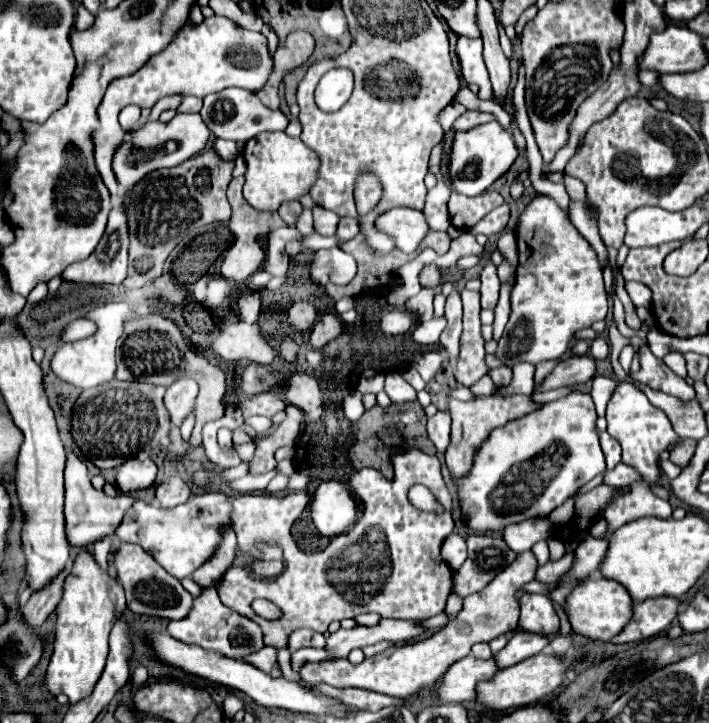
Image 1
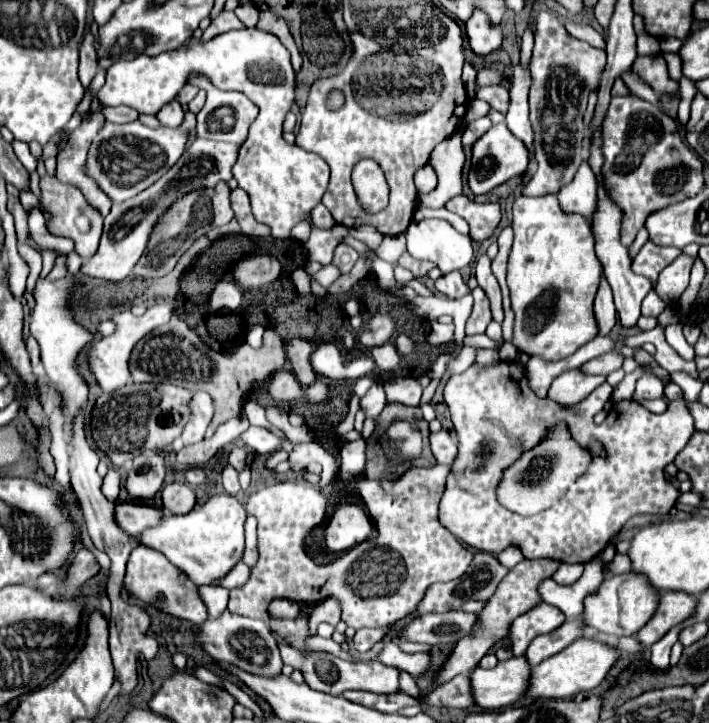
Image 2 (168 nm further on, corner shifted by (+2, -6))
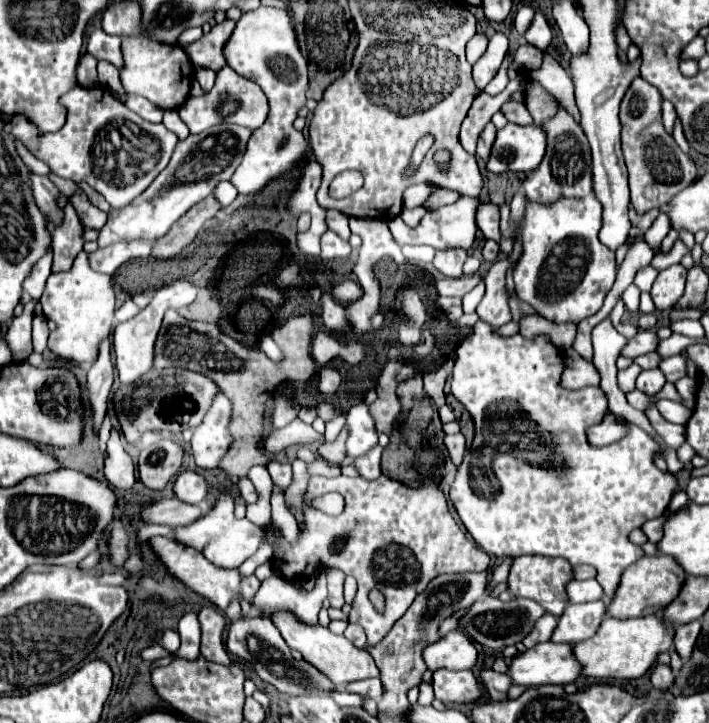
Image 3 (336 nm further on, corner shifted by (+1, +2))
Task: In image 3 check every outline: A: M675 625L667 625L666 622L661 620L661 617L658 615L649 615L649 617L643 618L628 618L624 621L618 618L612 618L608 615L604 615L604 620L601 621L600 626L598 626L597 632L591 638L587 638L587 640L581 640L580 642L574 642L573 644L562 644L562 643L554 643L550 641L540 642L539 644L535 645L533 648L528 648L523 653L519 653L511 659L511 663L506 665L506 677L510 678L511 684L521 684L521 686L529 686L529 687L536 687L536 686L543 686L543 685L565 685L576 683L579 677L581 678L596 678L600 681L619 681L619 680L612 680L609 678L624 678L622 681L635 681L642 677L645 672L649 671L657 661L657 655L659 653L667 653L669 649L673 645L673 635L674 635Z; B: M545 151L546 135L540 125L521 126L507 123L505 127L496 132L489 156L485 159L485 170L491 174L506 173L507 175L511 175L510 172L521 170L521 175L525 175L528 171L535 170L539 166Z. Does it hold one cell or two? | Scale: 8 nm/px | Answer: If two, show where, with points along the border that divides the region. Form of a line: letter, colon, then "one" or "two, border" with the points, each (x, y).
A: two, border (572, 644), (572, 656), (579, 666), (579, 676)
B: one

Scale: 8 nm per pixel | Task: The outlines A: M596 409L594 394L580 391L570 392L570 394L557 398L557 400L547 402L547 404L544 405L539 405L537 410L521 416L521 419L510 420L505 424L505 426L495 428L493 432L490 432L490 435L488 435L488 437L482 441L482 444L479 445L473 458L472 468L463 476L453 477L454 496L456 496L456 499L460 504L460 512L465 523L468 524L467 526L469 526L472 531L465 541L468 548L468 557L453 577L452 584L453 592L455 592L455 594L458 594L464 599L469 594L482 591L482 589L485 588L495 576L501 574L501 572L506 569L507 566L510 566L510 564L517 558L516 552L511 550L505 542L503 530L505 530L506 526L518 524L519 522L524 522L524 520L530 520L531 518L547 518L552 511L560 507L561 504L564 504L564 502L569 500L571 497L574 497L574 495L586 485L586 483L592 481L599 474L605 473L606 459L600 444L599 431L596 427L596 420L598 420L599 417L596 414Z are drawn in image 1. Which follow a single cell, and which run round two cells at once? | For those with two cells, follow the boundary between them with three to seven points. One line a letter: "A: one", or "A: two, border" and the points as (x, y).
A: two, border (472, 532), (487, 532), (502, 533)

